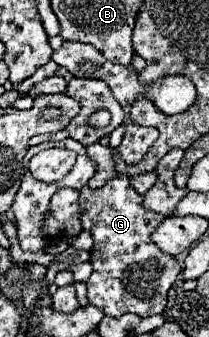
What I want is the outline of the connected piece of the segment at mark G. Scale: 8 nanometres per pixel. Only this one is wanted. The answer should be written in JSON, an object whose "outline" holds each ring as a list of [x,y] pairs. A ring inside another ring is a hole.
{"outline":[[[123,174],[111,178],[111,182],[97,190],[83,186],[79,190],[79,210],[83,212],[83,228],[93,236],[93,274],[87,282],[89,302],[107,316],[123,316],[129,312],[137,316],[163,314],[167,292],[181,272],[179,262],[151,242],[155,224],[163,222],[165,216],[147,210],[143,196],[135,192],[129,176]]]}

